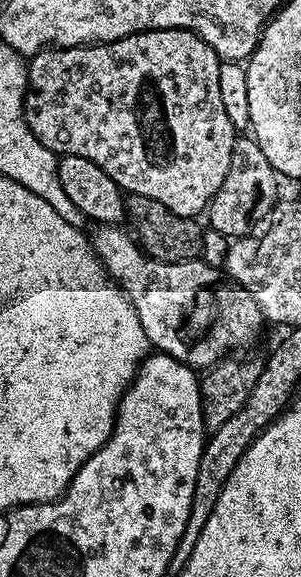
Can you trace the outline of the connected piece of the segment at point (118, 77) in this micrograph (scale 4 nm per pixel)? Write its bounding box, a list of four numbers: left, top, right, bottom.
[25,28,239,217]

